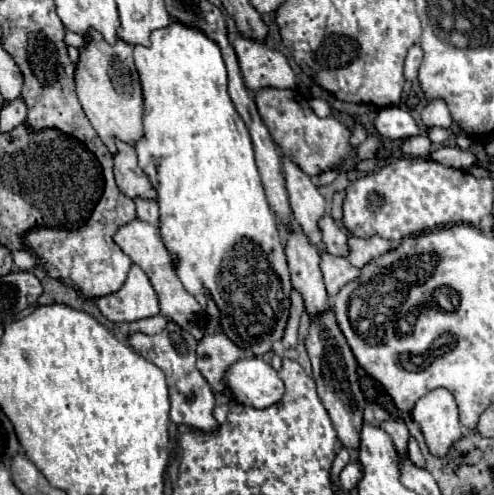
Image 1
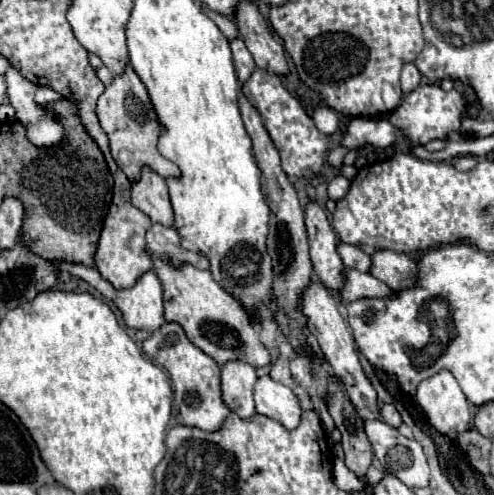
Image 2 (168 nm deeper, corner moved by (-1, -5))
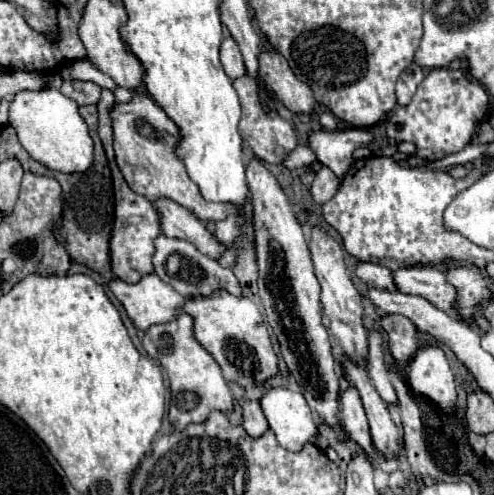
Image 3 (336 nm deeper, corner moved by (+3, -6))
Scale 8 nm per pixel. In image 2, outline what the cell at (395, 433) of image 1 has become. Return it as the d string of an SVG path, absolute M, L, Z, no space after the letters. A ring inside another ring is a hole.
M383 403L383 407L381 407L381 417L383 417L383 421L389 423L391 427L399 427L399 425L401 425L401 415L399 415L399 411L395 409L395 405L391 405L391 403Z

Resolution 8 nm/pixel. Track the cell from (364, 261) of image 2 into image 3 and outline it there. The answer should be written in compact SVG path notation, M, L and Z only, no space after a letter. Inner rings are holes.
M359 262L355 272L357 272L357 278L369 286L375 286L379 290L395 290L389 268L383 268L383 266L373 264L373 262Z

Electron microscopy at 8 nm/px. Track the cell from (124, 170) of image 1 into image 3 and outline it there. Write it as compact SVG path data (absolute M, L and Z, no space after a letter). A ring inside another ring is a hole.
M159 198L153 202L153 206L159 212L161 232L165 236L189 240L199 250L203 250L203 254L211 258L219 256L219 250L223 250L223 246L219 246L219 242L211 238L211 232L203 226L203 222L193 212L189 212L187 208L179 206L169 198Z

